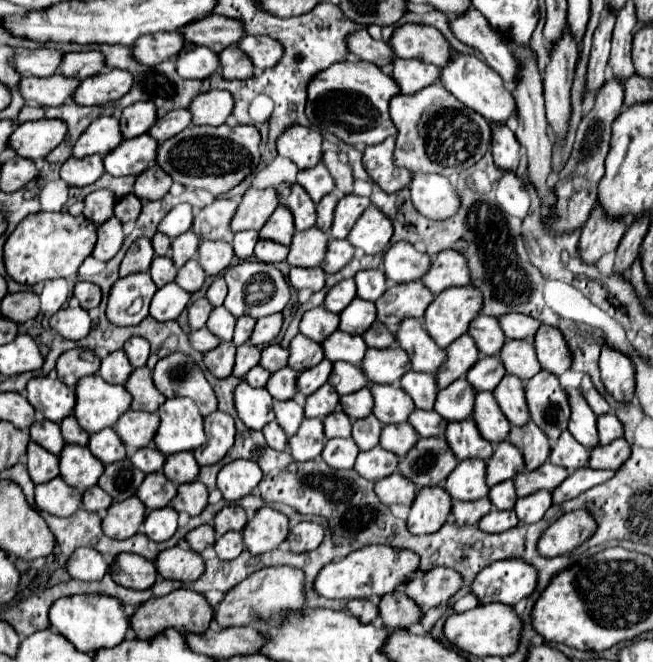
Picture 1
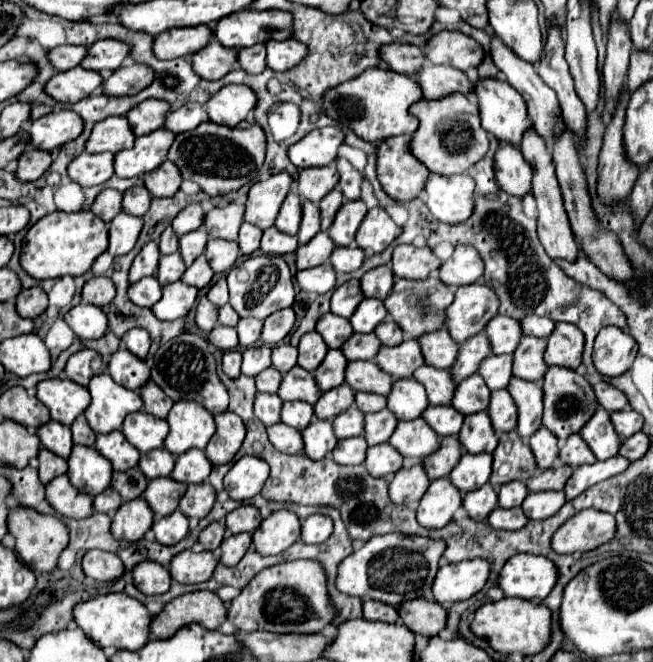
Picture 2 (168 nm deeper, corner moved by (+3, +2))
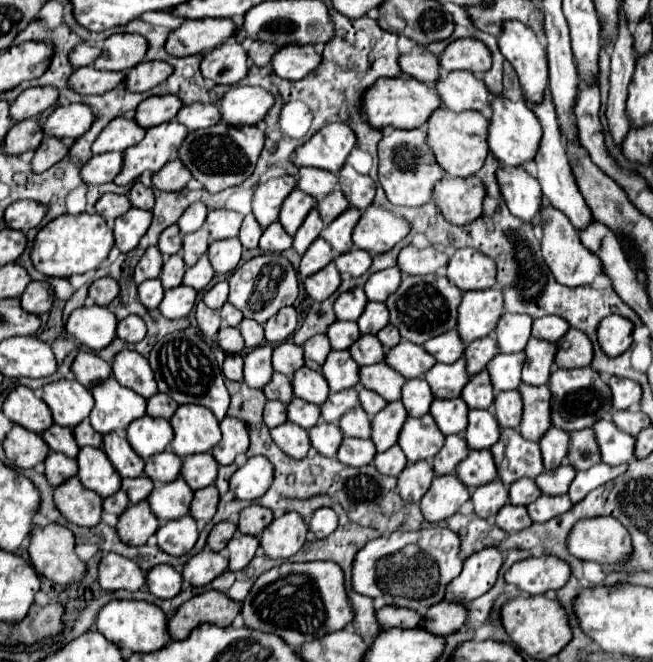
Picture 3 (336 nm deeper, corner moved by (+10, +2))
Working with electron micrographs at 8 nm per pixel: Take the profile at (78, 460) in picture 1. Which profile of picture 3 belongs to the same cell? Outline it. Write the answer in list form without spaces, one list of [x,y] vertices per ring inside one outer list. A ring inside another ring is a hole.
[[[81,448],[79,456],[79,478],[85,484],[85,488],[97,492],[101,498],[113,496],[117,490],[121,490],[121,476],[109,462],[107,454],[101,448]]]

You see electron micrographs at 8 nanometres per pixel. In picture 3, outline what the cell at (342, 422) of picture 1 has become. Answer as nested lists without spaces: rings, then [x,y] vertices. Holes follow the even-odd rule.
[[[357,406],[349,410],[341,418],[341,430],[345,436],[355,436],[355,438],[369,438],[371,436],[371,418],[369,414]]]

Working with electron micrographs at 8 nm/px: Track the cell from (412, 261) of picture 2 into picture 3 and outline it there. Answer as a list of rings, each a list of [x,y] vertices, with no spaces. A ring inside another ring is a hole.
[[[405,246],[399,254],[399,268],[403,274],[433,274],[439,268],[447,266],[449,256],[443,254],[441,250],[429,246],[429,248],[415,248],[415,246]]]

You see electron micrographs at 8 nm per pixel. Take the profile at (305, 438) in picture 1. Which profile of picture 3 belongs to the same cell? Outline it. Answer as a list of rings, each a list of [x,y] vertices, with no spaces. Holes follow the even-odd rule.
[[[319,422],[317,426],[313,426],[309,430],[309,438],[311,438],[311,446],[323,454],[323,456],[335,456],[341,440],[343,440],[343,432],[339,427],[339,422]]]

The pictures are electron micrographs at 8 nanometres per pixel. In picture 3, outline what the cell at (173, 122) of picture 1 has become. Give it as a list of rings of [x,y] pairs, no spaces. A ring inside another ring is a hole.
[[[189,104],[183,106],[181,112],[177,114],[177,122],[185,124],[191,132],[199,130],[199,128],[209,128],[213,124],[221,122],[221,112],[215,104]]]

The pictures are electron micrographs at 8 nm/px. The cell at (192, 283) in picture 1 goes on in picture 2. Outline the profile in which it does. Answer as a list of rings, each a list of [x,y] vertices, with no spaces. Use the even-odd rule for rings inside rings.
[[[198,256],[198,258],[192,262],[192,266],[186,268],[186,272],[182,274],[180,280],[182,280],[184,284],[196,286],[196,288],[204,288],[204,286],[212,280],[212,276],[214,276],[214,272],[212,272],[212,268],[208,266],[206,258],[204,258],[204,256]]]

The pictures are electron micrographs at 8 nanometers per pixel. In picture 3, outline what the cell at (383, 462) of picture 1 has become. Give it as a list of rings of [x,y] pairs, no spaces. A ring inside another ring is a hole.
[[[395,444],[393,448],[377,454],[373,464],[377,466],[379,472],[383,472],[383,474],[387,474],[387,476],[399,476],[399,474],[403,472],[403,468],[407,466],[405,454],[403,454],[403,450],[401,450],[399,444]]]

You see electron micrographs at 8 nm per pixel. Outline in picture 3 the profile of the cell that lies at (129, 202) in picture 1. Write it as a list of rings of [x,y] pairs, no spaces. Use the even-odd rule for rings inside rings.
[[[135,182],[131,192],[129,192],[129,200],[133,206],[137,208],[145,208],[145,210],[151,210],[155,206],[155,194],[153,194],[153,188],[147,188],[143,186],[141,182]]]

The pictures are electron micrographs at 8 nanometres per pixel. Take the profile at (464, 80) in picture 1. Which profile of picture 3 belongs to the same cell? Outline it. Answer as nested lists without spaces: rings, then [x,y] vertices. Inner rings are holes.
[[[505,96],[493,98],[491,108],[493,108],[493,116],[489,124],[489,148],[495,154],[495,158],[505,166],[523,166],[525,162],[533,160],[539,150],[541,134],[543,134],[535,112],[523,100],[511,102]]]

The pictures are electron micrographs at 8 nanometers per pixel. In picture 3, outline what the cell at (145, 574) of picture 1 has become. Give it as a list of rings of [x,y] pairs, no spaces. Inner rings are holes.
[[[161,564],[161,566],[155,566],[153,570],[147,572],[147,586],[153,596],[169,600],[169,598],[175,598],[181,594],[183,576],[181,576],[181,572],[173,570],[171,566]]]

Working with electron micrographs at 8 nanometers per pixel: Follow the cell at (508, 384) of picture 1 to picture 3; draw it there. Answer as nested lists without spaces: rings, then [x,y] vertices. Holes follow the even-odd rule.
[[[521,384],[521,396],[525,398],[525,412],[519,432],[537,442],[553,424],[551,424],[551,390],[549,386],[529,386]]]

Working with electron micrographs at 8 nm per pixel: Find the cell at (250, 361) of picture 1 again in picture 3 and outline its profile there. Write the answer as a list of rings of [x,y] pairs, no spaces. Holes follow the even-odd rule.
[[[265,344],[265,346],[257,346],[255,350],[251,350],[245,356],[245,382],[251,388],[265,388],[271,382],[271,376],[275,374],[273,366],[271,366],[271,354],[273,354],[273,346]]]

